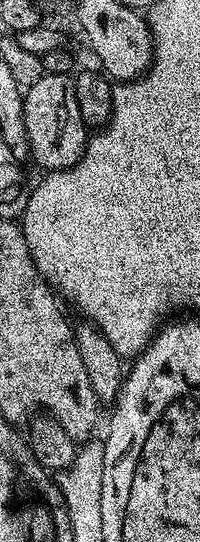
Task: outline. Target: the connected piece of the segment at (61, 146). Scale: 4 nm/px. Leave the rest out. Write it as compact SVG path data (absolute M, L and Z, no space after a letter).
M44 75L35 86L24 89L23 122L27 126L29 156L46 173L69 168L85 152L87 129L79 114L79 98L68 75Z

